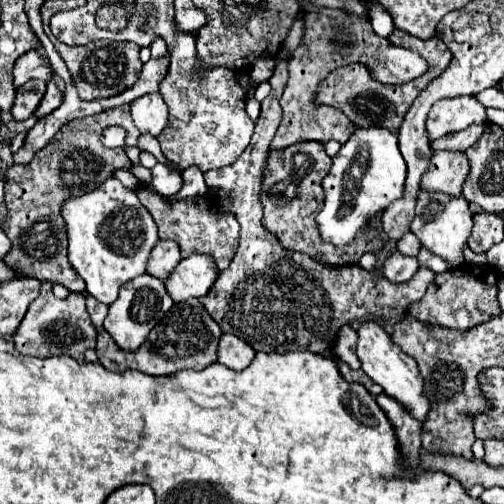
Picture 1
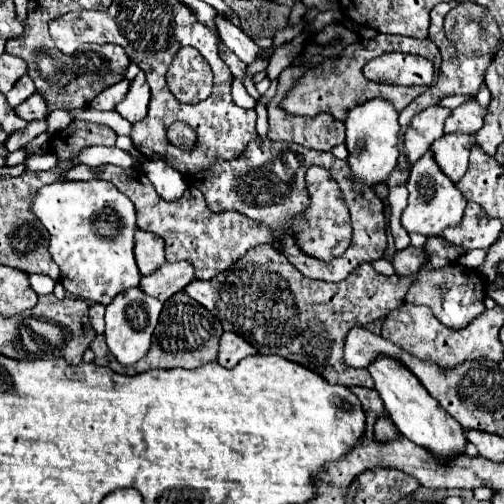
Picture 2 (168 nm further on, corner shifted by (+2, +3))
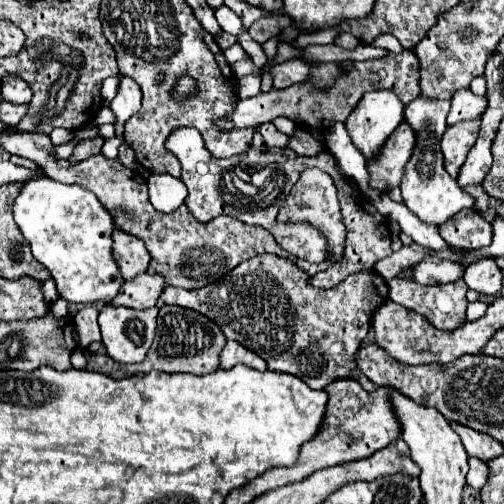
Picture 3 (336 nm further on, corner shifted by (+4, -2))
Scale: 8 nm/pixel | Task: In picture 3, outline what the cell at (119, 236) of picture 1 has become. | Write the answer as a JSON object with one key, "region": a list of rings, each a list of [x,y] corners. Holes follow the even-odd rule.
{"region":[[[45,176],[29,178],[23,182],[23,188],[13,202],[13,218],[29,242],[35,260],[39,260],[51,272],[61,298],[73,304],[95,304],[99,300],[101,304],[109,304],[117,296],[119,288],[123,286],[123,278],[119,276],[117,264],[111,256],[111,232],[115,226],[109,212],[101,206],[93,192],[81,186],[61,184]]]}

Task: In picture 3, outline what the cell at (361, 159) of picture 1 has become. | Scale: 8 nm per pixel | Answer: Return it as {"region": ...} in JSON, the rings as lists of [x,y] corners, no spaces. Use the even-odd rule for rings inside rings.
{"region":[[[391,90],[365,92],[345,120],[353,144],[365,158],[373,158],[391,132],[403,122],[403,102]]]}

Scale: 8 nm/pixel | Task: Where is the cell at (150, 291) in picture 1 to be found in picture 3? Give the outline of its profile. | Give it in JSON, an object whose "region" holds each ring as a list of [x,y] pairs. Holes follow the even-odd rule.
{"region":[[[105,306],[99,312],[99,328],[103,336],[103,344],[109,352],[109,356],[115,362],[121,364],[131,364],[131,362],[143,362],[153,338],[155,338],[155,328],[157,328],[157,308],[147,308],[147,310],[131,310],[125,306],[113,308]]]}

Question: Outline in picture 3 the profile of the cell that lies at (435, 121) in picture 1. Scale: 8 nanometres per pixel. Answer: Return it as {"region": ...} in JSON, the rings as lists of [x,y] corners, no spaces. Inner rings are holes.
{"region":[[[401,122],[399,128],[395,128],[393,136],[389,136],[387,144],[383,144],[379,160],[375,160],[375,164],[367,164],[367,170],[371,172],[369,184],[381,192],[399,186],[403,176],[403,166],[411,158],[413,146],[415,146],[413,128],[407,122]]]}

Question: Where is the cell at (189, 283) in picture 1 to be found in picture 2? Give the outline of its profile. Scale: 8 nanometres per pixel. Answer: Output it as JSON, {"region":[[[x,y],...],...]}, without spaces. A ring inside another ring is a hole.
{"region":[[[177,261],[177,263],[163,263],[155,273],[141,279],[139,287],[161,301],[167,301],[175,293],[183,291],[185,285],[195,281],[195,271],[191,263]]]}

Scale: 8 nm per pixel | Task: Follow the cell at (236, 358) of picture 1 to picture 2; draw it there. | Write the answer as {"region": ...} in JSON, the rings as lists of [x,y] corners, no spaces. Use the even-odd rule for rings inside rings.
{"region":[[[223,333],[221,335],[221,347],[219,347],[219,359],[217,359],[217,363],[227,367],[227,369],[233,369],[243,357],[255,355],[255,353],[257,353],[255,347],[249,345],[239,335],[235,335],[235,333]]]}

